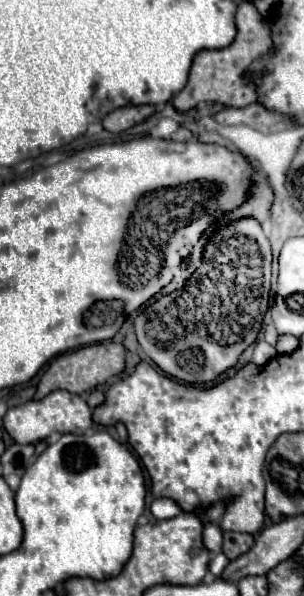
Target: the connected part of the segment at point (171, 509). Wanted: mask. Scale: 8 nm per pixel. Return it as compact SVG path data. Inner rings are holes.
M156 499L150 509L152 509L152 513L154 513L156 519L172 519L178 513L182 513L182 509L178 507L178 503L170 501L170 499Z

